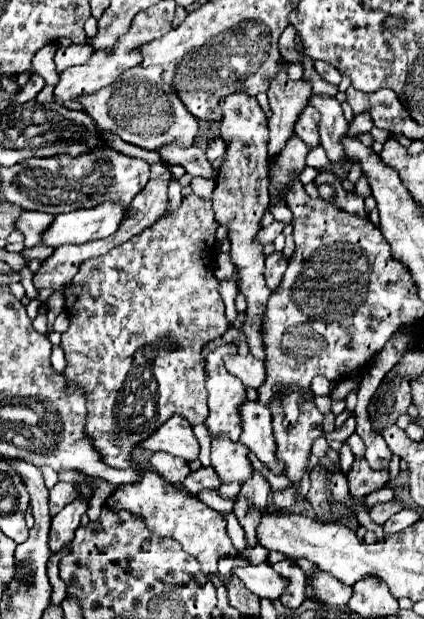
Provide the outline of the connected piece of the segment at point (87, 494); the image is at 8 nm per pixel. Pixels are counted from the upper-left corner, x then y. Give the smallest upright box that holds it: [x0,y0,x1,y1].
[49,474,95,552]

